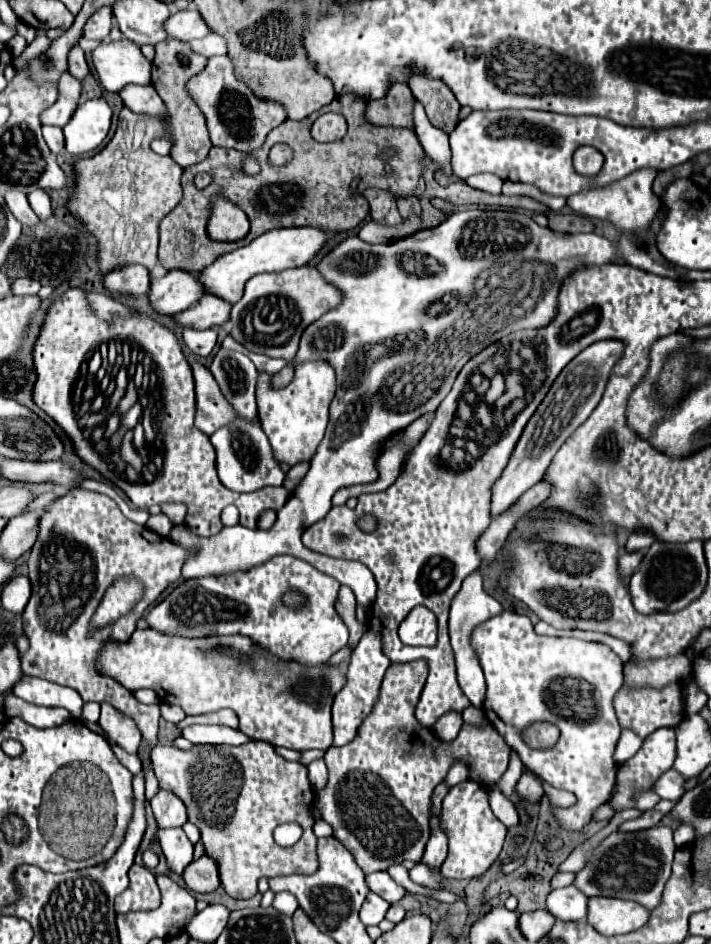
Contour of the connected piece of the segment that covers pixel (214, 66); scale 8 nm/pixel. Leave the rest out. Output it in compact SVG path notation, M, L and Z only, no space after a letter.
M228 55L210 57L206 69L188 81L188 89L206 115L214 147L252 153L264 145L266 135L274 127L286 121L284 105L256 95L244 81L240 81L240 77L234 73L234 61Z

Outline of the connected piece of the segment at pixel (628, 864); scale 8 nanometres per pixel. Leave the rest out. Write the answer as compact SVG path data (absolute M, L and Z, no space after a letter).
M666 825L636 831L636 833L612 833L590 855L586 867L576 873L574 885L588 897L618 897L642 903L646 909L656 909L662 901L664 885L672 875L672 859L676 845L672 841L672 829Z

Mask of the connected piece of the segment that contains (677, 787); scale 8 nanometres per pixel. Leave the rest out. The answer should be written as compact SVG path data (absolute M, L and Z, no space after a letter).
M668 769L664 771L652 785L652 791L660 797L660 799L668 799L668 801L678 801L684 793L686 793L686 777L682 777L676 769Z

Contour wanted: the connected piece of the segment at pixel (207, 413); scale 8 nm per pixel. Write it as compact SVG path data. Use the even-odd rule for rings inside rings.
M190 359L190 365L194 371L196 395L194 425L204 435L212 435L218 425L226 425L226 421L230 421L230 405L226 405L212 373L194 359Z

